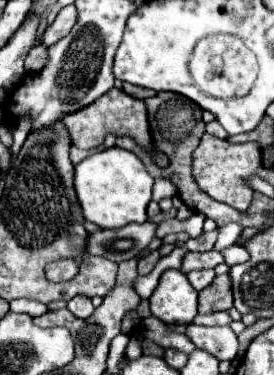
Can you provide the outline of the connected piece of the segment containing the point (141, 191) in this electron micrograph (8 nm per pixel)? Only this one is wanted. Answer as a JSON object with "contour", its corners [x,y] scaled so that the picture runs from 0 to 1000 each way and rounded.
{"contour":[[[453,395],[350,405],[270,448],[270,507],[299,544],[299,571],[365,608],[445,608],[474,592],[533,592],[533,549],[555,533],[555,491],[562,475],[533,459],[518,427]]]}

